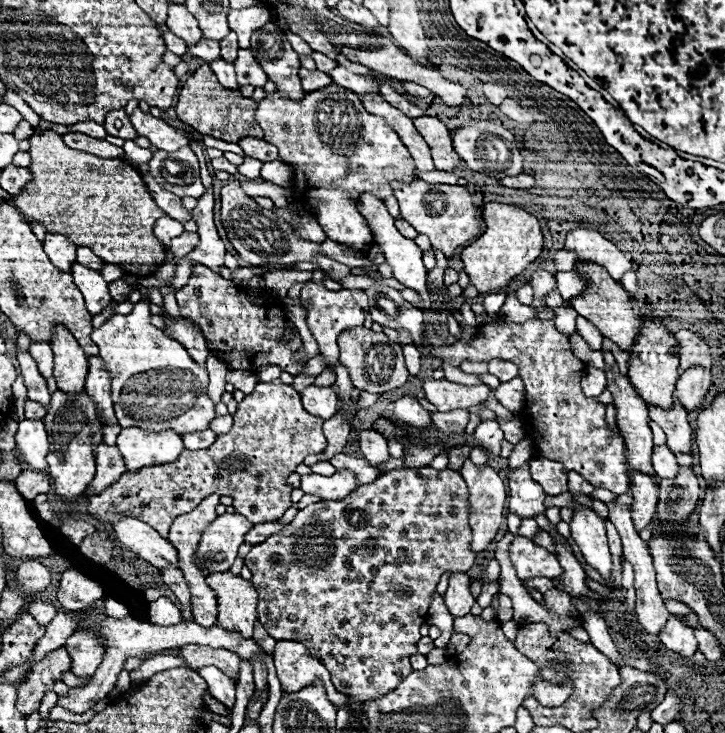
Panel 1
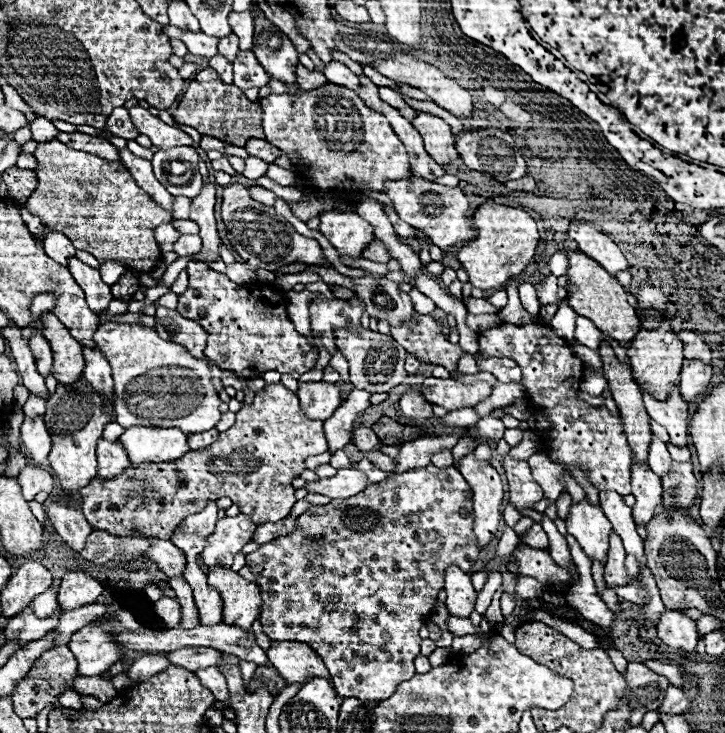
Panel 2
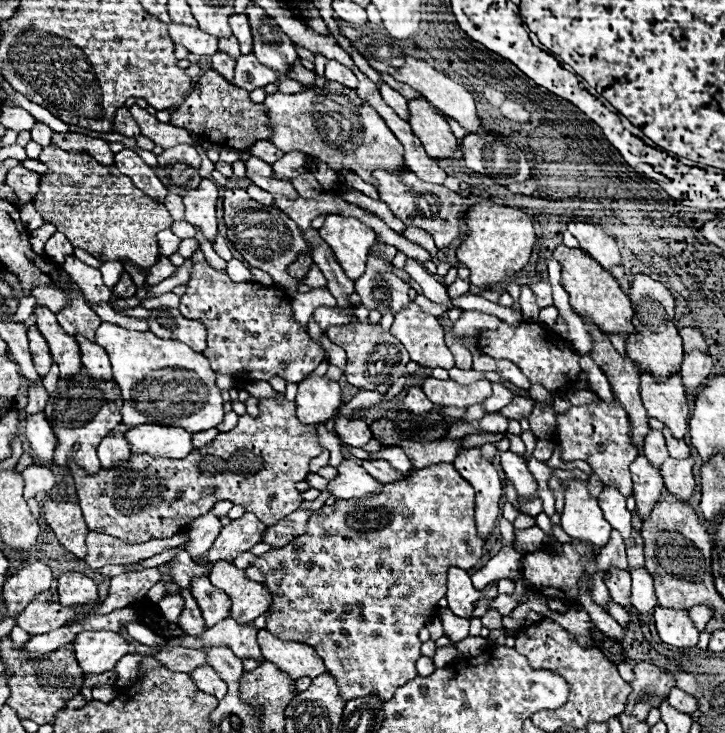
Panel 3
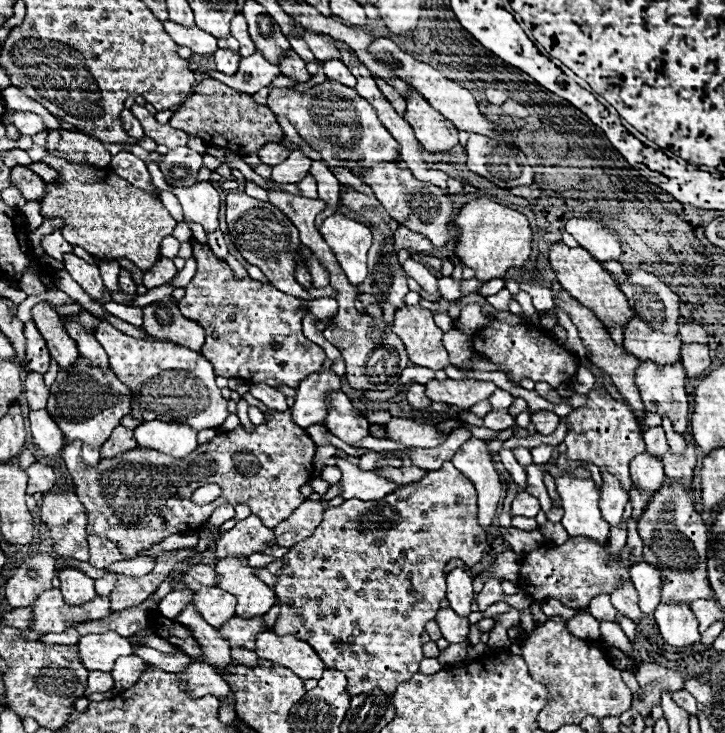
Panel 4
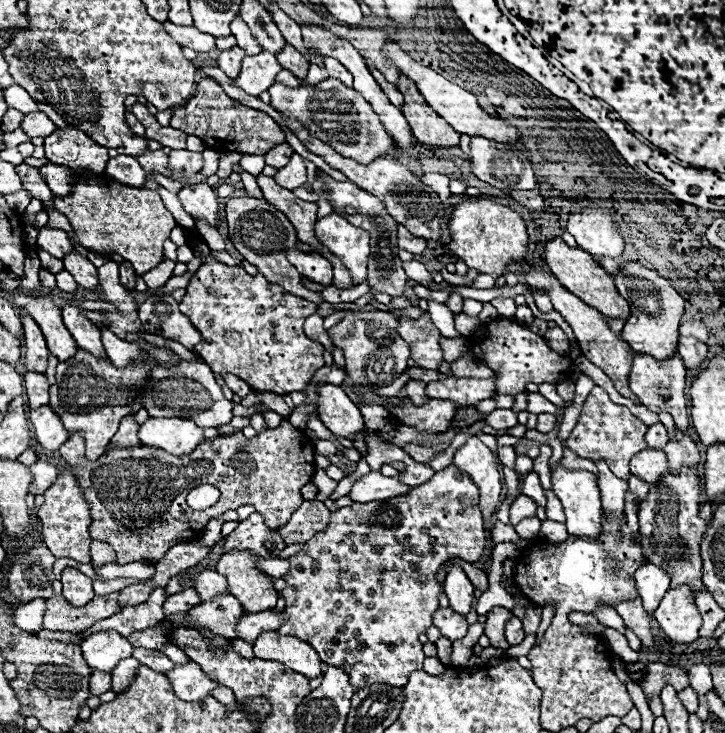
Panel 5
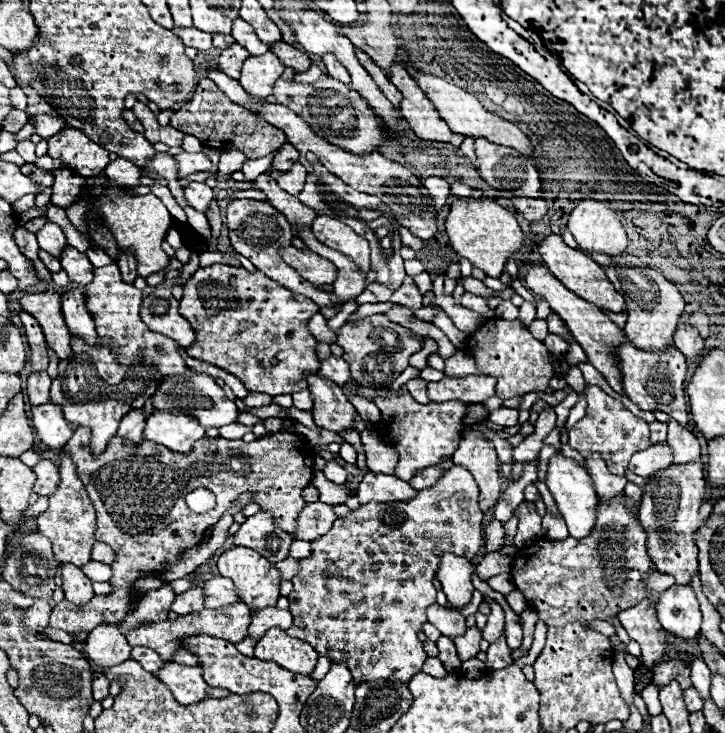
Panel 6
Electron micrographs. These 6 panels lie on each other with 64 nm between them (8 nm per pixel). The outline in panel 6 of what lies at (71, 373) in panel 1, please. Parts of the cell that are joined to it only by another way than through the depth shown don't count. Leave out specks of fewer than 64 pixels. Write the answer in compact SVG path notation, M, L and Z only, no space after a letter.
M56 290L24 294L18 302L20 302L22 310L32 314L38 320L38 324L42 326L48 348L54 350L60 360L72 356L72 348L70 348L72 336L62 318L60 294Z

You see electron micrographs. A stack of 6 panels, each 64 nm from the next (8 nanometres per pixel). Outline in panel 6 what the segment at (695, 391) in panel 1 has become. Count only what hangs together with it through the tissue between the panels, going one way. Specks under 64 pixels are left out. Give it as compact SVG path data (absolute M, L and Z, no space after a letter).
M680 324L680 328L674 334L674 346L688 358L688 360L700 360L704 352L704 340L698 336L698 332L686 324Z

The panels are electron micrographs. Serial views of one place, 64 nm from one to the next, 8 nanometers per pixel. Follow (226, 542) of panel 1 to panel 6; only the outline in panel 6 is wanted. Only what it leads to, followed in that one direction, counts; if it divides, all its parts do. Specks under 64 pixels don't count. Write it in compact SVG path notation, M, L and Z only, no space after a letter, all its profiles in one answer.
M258 512L246 518L246 522L242 522L240 530L230 538L230 542L234 546L254 548L272 564L288 558L288 550L292 544L290 534L276 528L268 512Z

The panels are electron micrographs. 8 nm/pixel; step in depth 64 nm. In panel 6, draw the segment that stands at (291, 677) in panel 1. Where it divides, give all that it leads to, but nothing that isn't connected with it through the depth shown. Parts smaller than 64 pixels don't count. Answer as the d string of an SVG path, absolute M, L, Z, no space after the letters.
M270 628L256 642L256 658L276 662L292 672L310 676L316 668L318 654L308 642L292 638L280 628Z

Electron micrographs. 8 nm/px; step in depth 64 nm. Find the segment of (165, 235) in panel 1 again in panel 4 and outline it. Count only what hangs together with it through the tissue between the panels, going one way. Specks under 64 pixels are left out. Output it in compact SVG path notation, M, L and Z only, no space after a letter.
M164 236L164 240L160 242L162 244L162 248L160 248L160 252L162 252L162 256L168 256L168 258L174 258L176 254L178 254L178 248L180 248L180 242L174 238L174 236Z

